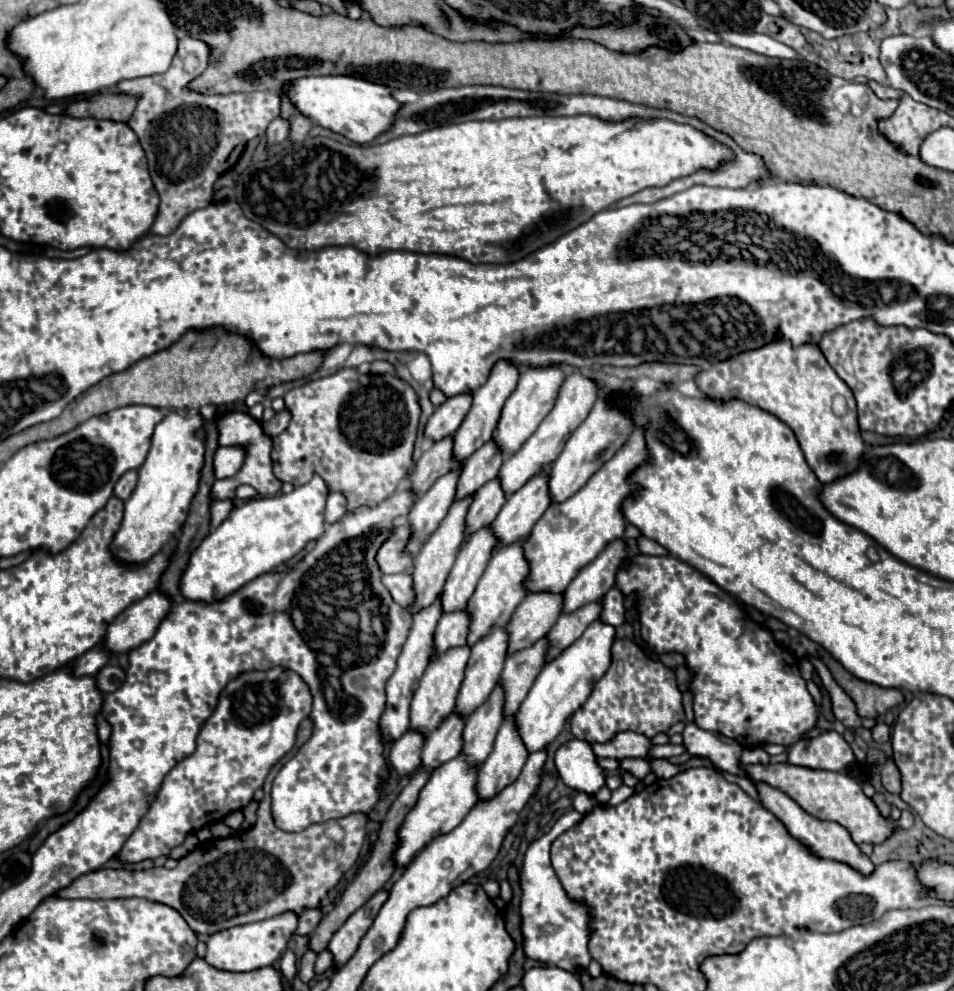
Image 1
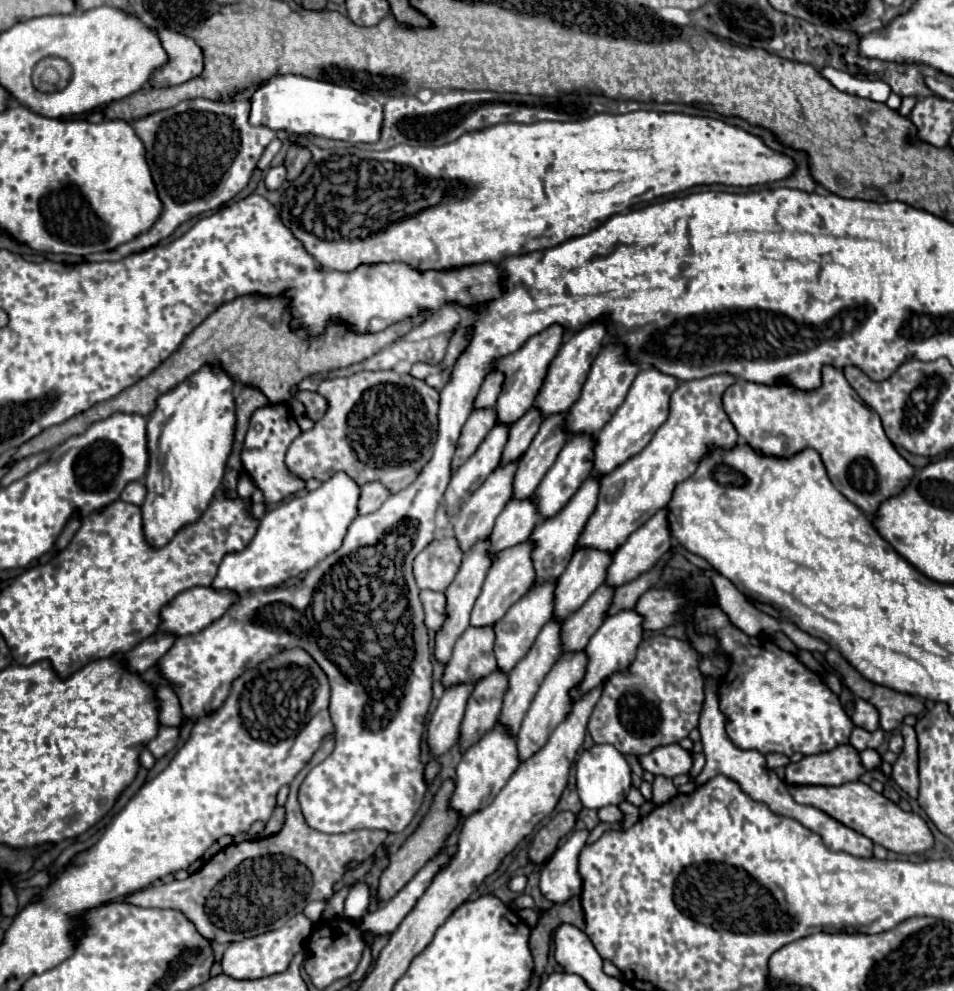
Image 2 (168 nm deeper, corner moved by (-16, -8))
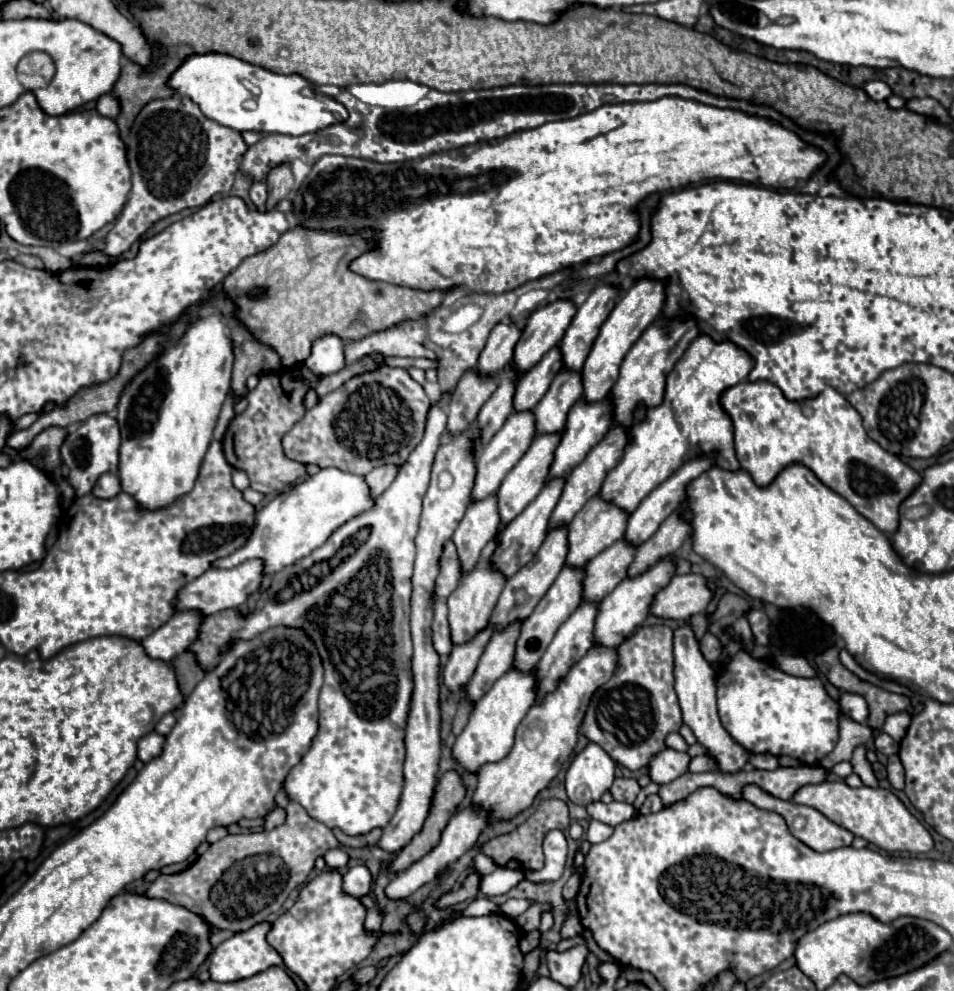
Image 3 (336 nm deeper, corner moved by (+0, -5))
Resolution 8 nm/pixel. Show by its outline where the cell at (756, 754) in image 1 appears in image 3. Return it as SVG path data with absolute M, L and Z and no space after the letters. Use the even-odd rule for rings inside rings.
M760 753L760 755L752 755L750 757L750 763L756 767L756 769L776 769L778 767L778 759L770 753Z

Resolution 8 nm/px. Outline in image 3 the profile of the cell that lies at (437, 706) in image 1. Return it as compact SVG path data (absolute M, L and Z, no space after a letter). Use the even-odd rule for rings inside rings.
M492 539L484 551L482 551L482 557L480 557L480 563L476 565L474 571L470 571L458 585L458 589L448 597L448 609L450 609L450 615L448 615L448 623L450 623L450 639L454 645L462 645L462 643L468 643L472 641L486 625L488 625L488 619L490 619L490 613L492 613L492 607L496 605L496 599L506 583L504 575L496 573L490 569L488 565L488 559L492 555L492 551L496 549L496 539Z

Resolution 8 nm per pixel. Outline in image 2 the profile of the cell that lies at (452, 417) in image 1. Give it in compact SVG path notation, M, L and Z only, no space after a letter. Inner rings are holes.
M492 370L492 374L488 374L488 378L484 378L484 382L482 382L482 388L478 392L474 406L476 408L492 408L498 400L502 384L504 384L504 374L498 370Z

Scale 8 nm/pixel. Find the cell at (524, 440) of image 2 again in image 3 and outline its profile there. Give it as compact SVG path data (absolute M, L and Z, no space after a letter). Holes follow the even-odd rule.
M554 347L538 361L538 365L534 365L518 381L516 393L514 393L514 411L516 413L532 411L532 407L536 407L536 403L544 397L544 393L548 391L552 379L556 377L556 373L560 369L562 369L560 351L558 351L558 347Z

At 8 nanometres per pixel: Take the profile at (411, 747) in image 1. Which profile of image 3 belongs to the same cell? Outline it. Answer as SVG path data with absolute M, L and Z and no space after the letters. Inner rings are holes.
M486 627L470 643L464 643L464 645L452 649L448 663L442 669L442 683L446 685L446 689L450 693L460 691L462 685L468 683L468 679L472 677L490 635L492 635L492 629Z

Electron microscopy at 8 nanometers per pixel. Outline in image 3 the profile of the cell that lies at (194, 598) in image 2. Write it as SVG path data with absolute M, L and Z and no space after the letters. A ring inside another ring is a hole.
M254 559L252 563L242 563L234 569L208 569L198 579L190 581L178 591L174 607L176 611L196 611L200 617L208 617L212 613L218 613L230 607L240 607L248 599L248 595L260 587L262 579L264 577L260 575L260 563L256 563Z

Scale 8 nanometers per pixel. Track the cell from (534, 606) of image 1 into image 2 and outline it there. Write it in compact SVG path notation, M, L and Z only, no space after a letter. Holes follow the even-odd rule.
M576 550L556 584L556 618L568 618L588 600L604 582L604 566L608 566L608 562L612 562L612 554L604 554L604 550Z

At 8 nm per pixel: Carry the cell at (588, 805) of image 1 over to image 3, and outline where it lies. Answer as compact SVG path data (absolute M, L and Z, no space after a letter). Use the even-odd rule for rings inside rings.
M596 801L596 803L590 803L586 809L588 809L588 815L592 819L602 821L602 823L608 823L612 827L620 825L622 821L632 819L632 815L634 815L634 805L620 803L620 801L612 801L612 803Z

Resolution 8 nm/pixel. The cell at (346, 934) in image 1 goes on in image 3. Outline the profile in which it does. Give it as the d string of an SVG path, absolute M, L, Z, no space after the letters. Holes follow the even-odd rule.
M466 807L466 809L462 809L460 813L456 813L456 815L450 819L450 823L446 825L446 829L442 831L440 843L438 843L432 851L428 851L420 861L412 863L406 871L398 873L398 875L388 883L388 887L386 887L386 897L388 897L388 899L394 899L394 901L396 901L396 899L408 899L408 897L410 897L414 891L418 891L422 885L434 881L440 871L444 871L448 865L456 863L456 861L476 843L478 835L480 835L484 829L486 829L486 813L484 813L484 811L474 811L474 809Z

